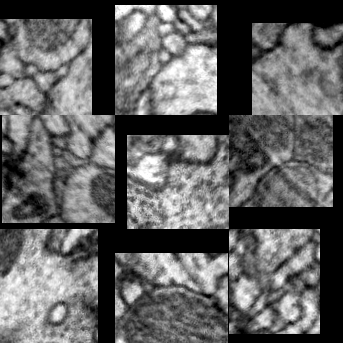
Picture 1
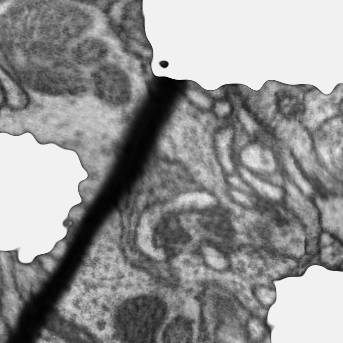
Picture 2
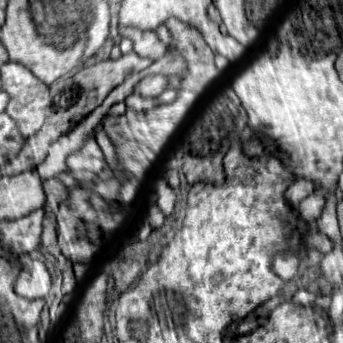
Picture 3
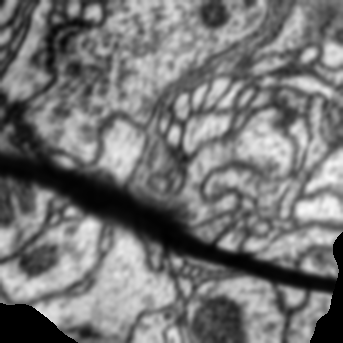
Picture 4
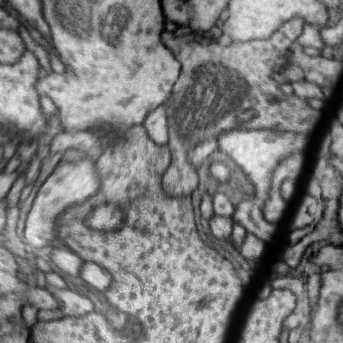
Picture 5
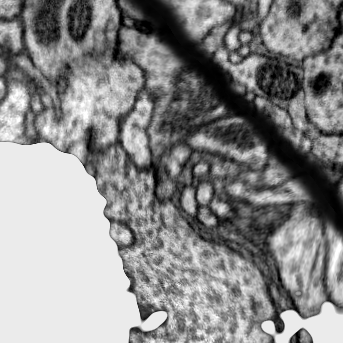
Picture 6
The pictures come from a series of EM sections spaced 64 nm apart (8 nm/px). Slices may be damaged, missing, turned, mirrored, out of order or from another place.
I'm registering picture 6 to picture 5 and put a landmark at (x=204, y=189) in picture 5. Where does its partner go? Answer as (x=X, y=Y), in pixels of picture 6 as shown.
(x=188, y=190)

